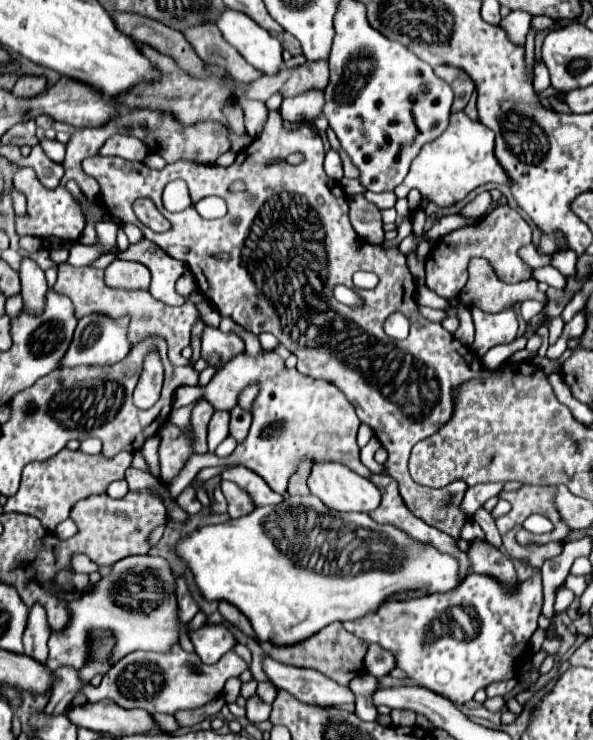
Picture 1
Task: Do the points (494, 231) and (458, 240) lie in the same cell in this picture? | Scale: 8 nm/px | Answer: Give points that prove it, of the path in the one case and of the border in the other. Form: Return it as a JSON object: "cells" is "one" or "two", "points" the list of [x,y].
{"cells":"one","points":[[475,234]]}

